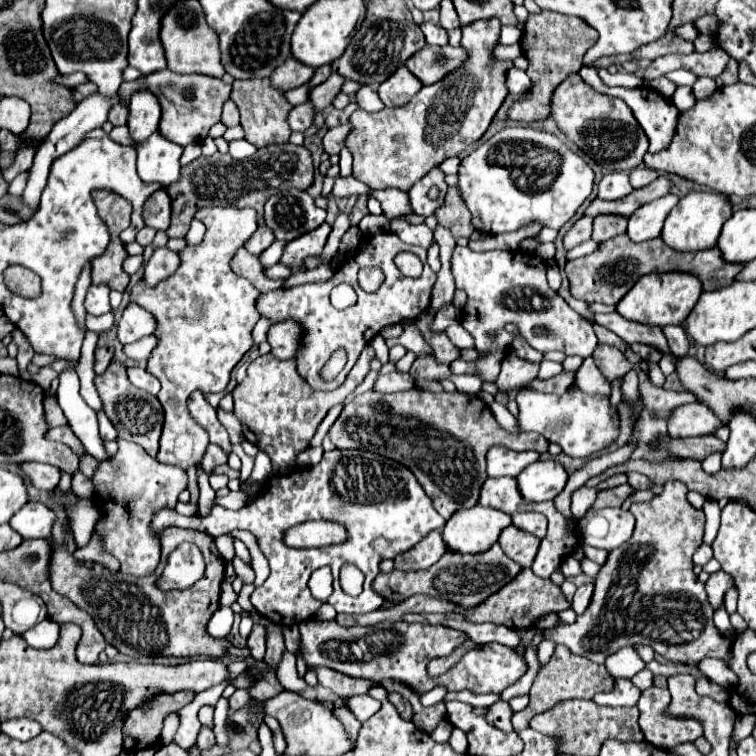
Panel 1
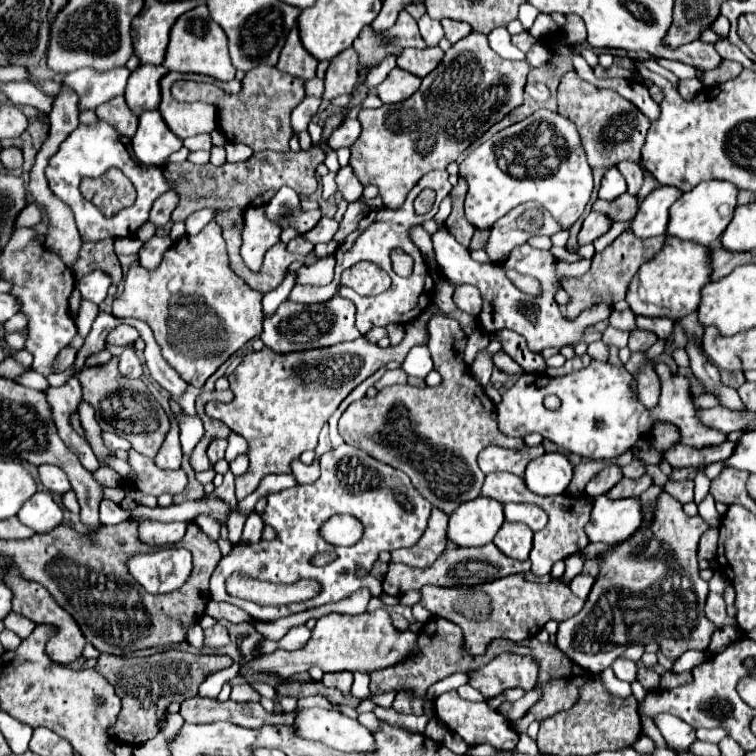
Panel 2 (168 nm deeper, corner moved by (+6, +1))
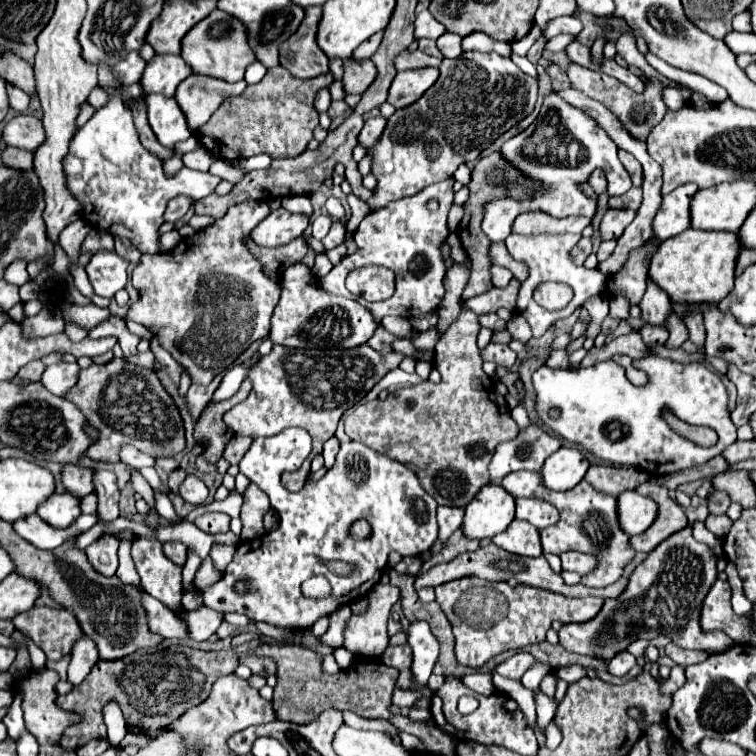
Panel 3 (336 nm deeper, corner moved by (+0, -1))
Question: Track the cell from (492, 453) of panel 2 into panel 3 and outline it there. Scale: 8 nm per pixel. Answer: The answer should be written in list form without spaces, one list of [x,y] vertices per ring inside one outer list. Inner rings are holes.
[[[531,425],[519,433],[517,439],[501,443],[491,459],[489,475],[493,483],[499,483],[513,471],[539,471],[543,461],[561,447],[557,437],[547,435],[543,429]]]

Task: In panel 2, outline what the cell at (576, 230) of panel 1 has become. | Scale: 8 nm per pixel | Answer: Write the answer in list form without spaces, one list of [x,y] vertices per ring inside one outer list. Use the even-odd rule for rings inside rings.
[[[591,211],[589,217],[583,221],[583,227],[579,231],[579,245],[585,245],[585,243],[593,243],[595,239],[599,239],[603,233],[609,231],[609,227],[613,225],[613,221],[603,215],[603,213],[595,213]]]

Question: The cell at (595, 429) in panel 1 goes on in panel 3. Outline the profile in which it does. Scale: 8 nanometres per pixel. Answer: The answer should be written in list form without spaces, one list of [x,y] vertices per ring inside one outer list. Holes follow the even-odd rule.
[[[655,355],[633,361],[633,367],[647,373],[647,385],[635,387],[627,379],[625,369],[613,359],[577,371],[549,369],[543,365],[533,373],[535,413],[555,435],[579,445],[595,457],[607,463],[639,467],[653,475],[669,475],[687,467],[703,465],[737,439],[737,429],[727,409],[725,385],[711,369],[701,363],[681,365]],[[551,407],[561,409],[559,419],[549,419]],[[663,407],[669,407],[685,423],[713,427],[719,435],[717,445],[703,449],[677,435],[663,421]]]

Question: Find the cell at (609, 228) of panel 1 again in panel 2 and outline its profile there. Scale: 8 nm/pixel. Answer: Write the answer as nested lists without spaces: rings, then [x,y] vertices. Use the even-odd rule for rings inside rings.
[[[629,193],[617,197],[613,201],[597,199],[593,203],[593,211],[601,211],[601,213],[609,215],[613,221],[629,221],[635,215],[635,211],[637,211],[637,201]]]

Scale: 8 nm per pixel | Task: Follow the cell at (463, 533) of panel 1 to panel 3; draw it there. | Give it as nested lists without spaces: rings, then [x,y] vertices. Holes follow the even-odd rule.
[[[501,485],[483,487],[465,507],[463,535],[483,541],[505,531],[515,517],[515,499]]]

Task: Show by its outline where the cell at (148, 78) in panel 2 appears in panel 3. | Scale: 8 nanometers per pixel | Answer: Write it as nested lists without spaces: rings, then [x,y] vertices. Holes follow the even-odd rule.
[[[155,55],[141,77],[141,87],[145,95],[159,93],[163,97],[173,97],[177,85],[191,75],[191,69],[187,63],[183,63],[177,55]]]

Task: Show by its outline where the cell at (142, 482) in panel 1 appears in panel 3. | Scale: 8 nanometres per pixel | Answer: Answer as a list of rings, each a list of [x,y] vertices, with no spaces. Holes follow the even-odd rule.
[[[187,475],[185,481],[179,485],[179,495],[193,505],[201,505],[207,499],[207,487],[197,475]]]

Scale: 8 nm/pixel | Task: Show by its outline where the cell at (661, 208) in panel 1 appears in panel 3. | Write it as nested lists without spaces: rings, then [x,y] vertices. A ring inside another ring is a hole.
[[[687,183],[663,195],[659,213],[653,219],[653,233],[657,239],[665,241],[689,227],[689,201],[697,191],[699,187],[695,183]]]

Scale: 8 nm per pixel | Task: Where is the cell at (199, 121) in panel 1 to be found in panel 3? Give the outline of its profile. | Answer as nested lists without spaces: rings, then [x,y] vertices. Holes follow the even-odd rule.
[[[189,75],[185,81],[179,83],[175,91],[175,101],[185,113],[191,133],[195,133],[195,129],[201,129],[201,125],[209,121],[209,117],[217,111],[225,97],[239,95],[245,87],[245,81],[227,83],[205,75]]]

